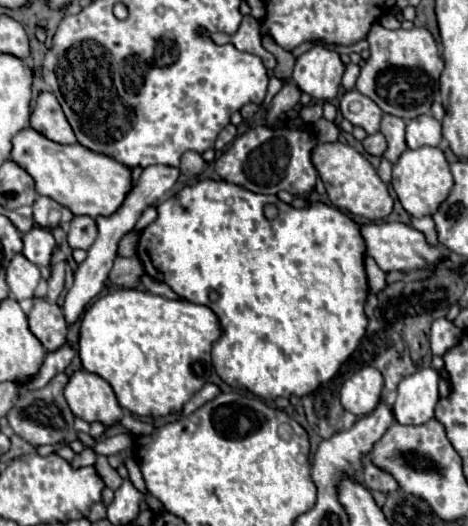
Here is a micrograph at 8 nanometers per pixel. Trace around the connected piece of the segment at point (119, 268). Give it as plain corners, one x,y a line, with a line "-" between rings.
117,257
115,259
115,265
109,273
109,281
117,287
139,287
141,285
141,275
145,273
139,257
129,257
129,259
123,259
123,257

